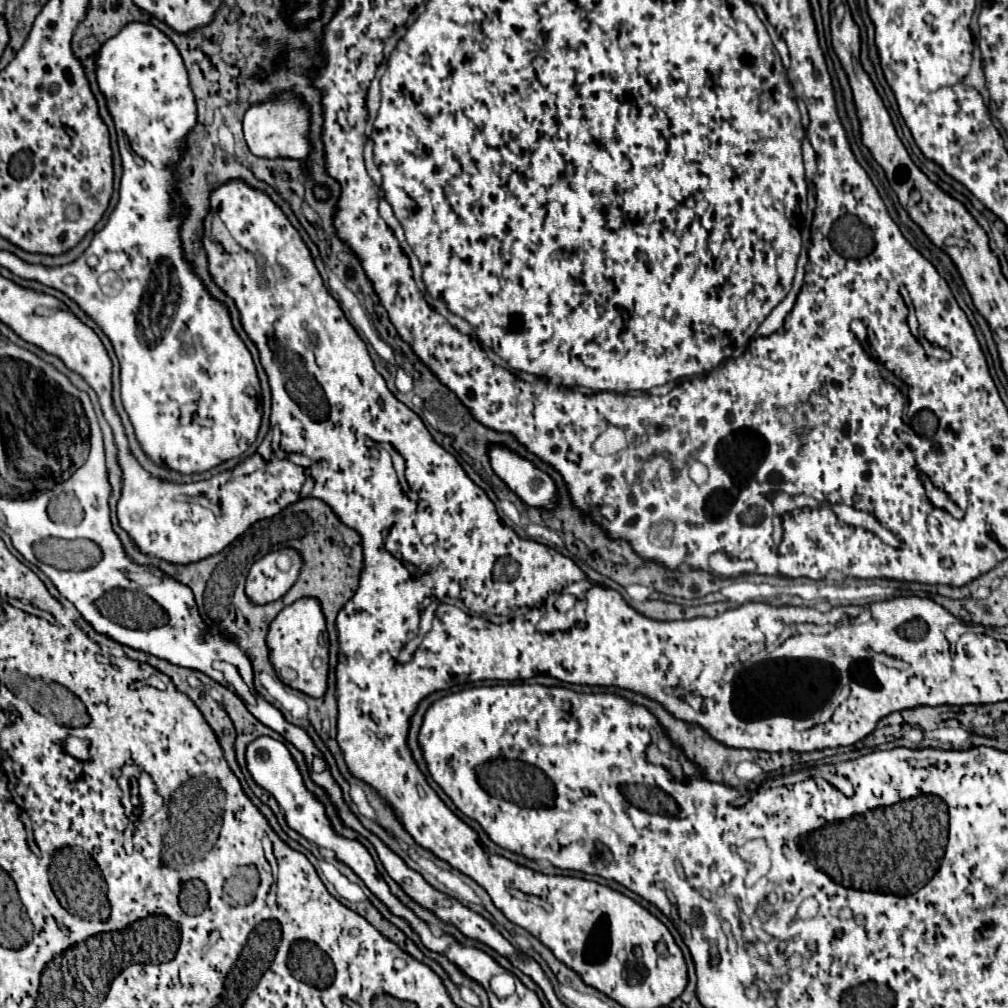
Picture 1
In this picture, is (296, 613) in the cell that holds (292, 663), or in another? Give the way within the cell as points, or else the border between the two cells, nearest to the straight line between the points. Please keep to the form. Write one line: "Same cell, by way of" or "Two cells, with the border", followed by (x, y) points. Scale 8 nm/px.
Same cell, by way of (291, 656)

